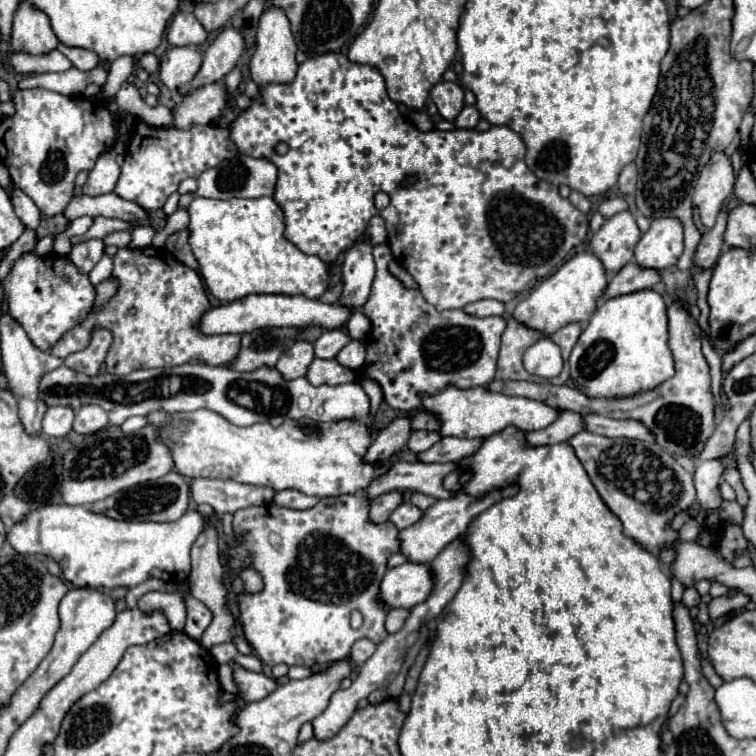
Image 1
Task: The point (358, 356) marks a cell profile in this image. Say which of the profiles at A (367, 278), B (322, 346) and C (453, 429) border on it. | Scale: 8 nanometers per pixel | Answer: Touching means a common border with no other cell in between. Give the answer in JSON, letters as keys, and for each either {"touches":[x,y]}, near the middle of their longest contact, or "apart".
{"A":"apart","B":{"touches":[342,348]},"C":"apart"}

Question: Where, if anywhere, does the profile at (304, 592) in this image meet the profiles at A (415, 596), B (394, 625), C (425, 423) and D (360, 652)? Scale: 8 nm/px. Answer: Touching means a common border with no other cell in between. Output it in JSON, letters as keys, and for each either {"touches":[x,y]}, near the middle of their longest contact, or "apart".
{"A":{"touches":[378,592]},"B":{"touches":[384,622]},"C":"apart","D":{"touches":[358,640]}}

